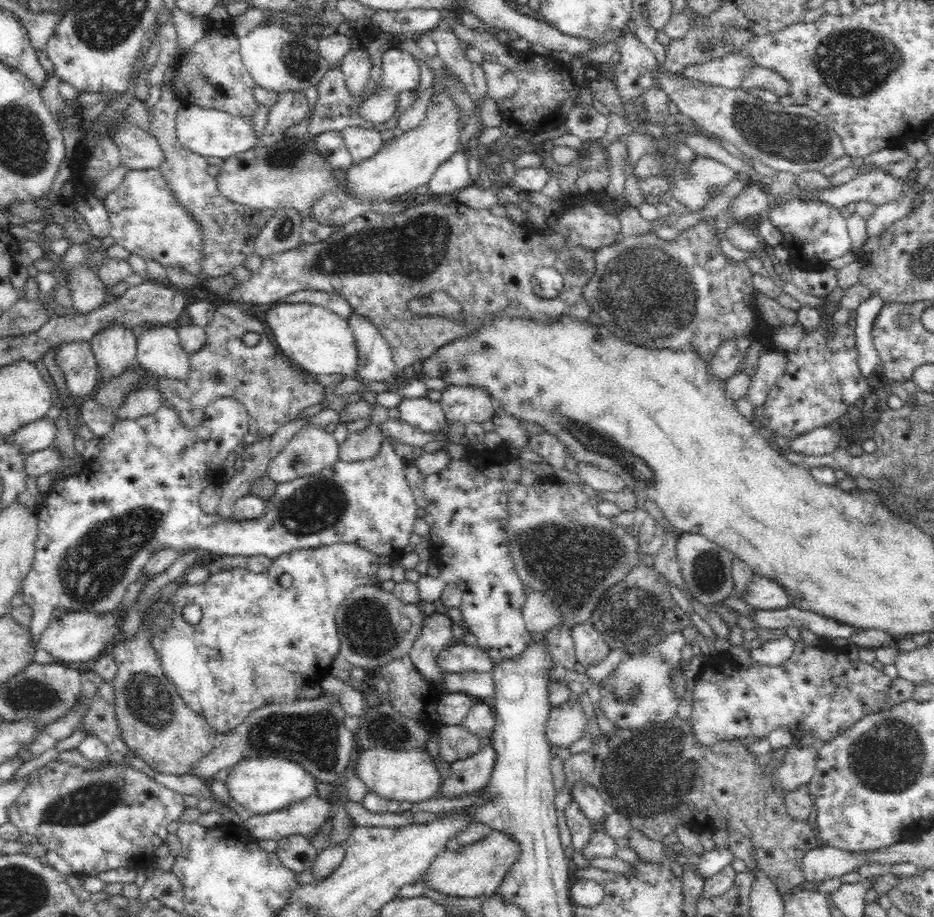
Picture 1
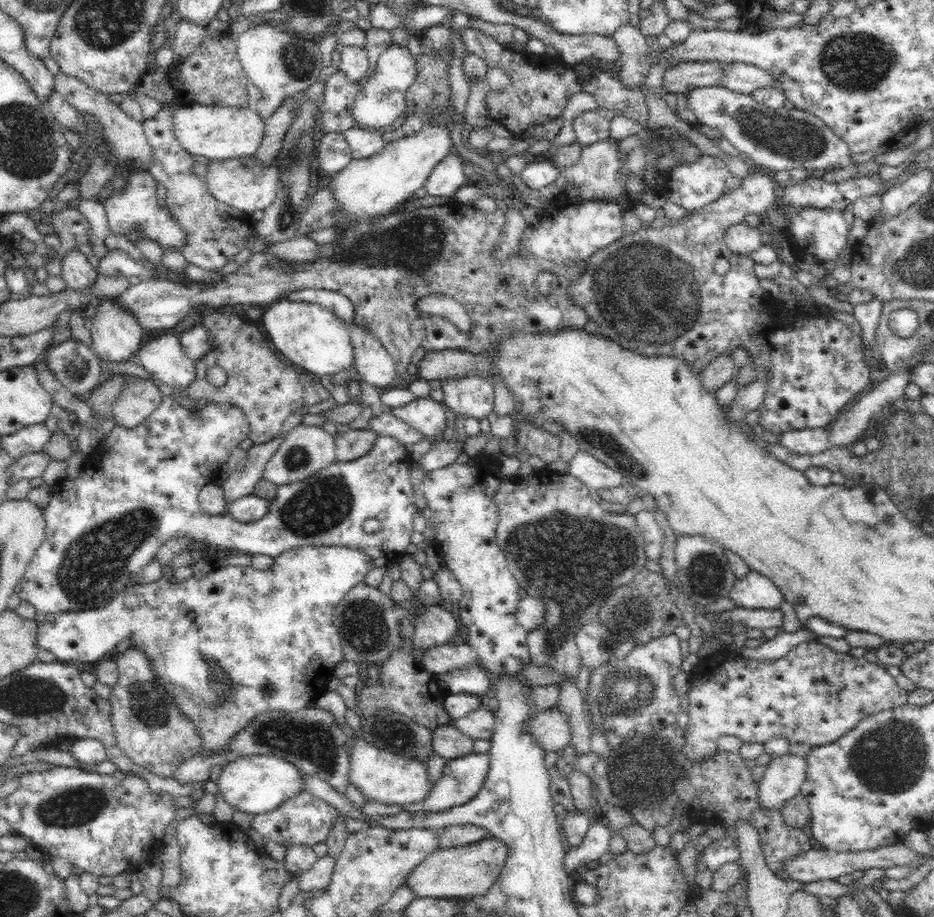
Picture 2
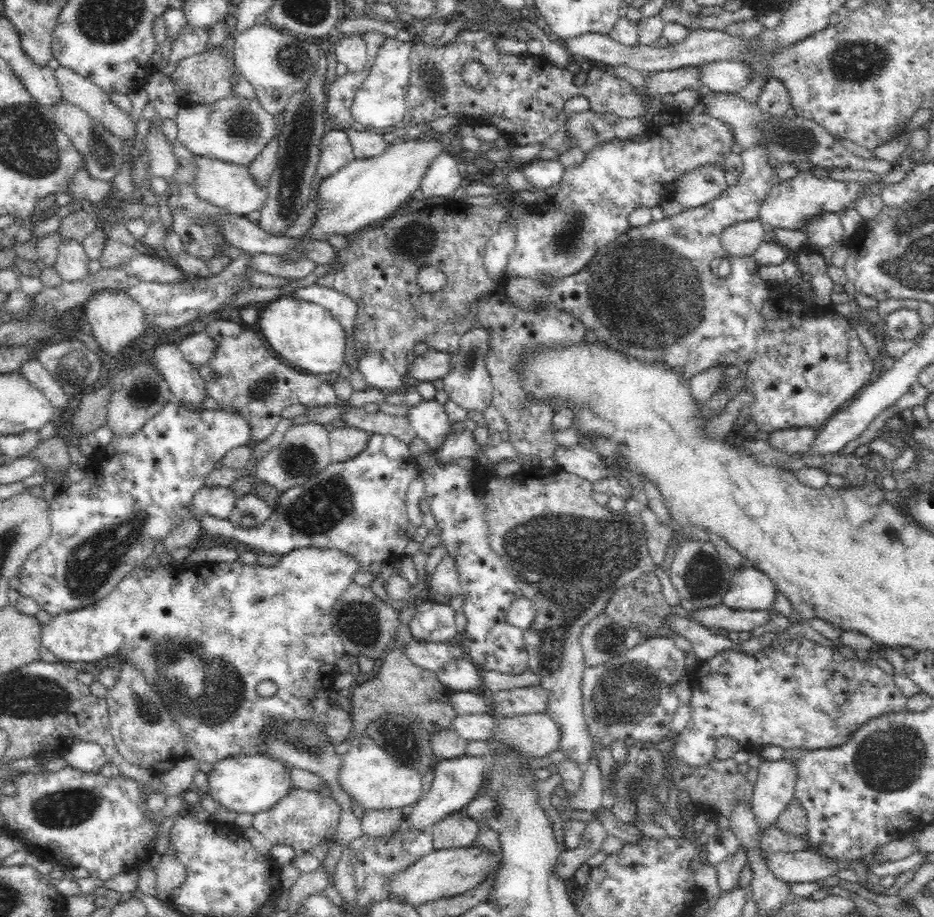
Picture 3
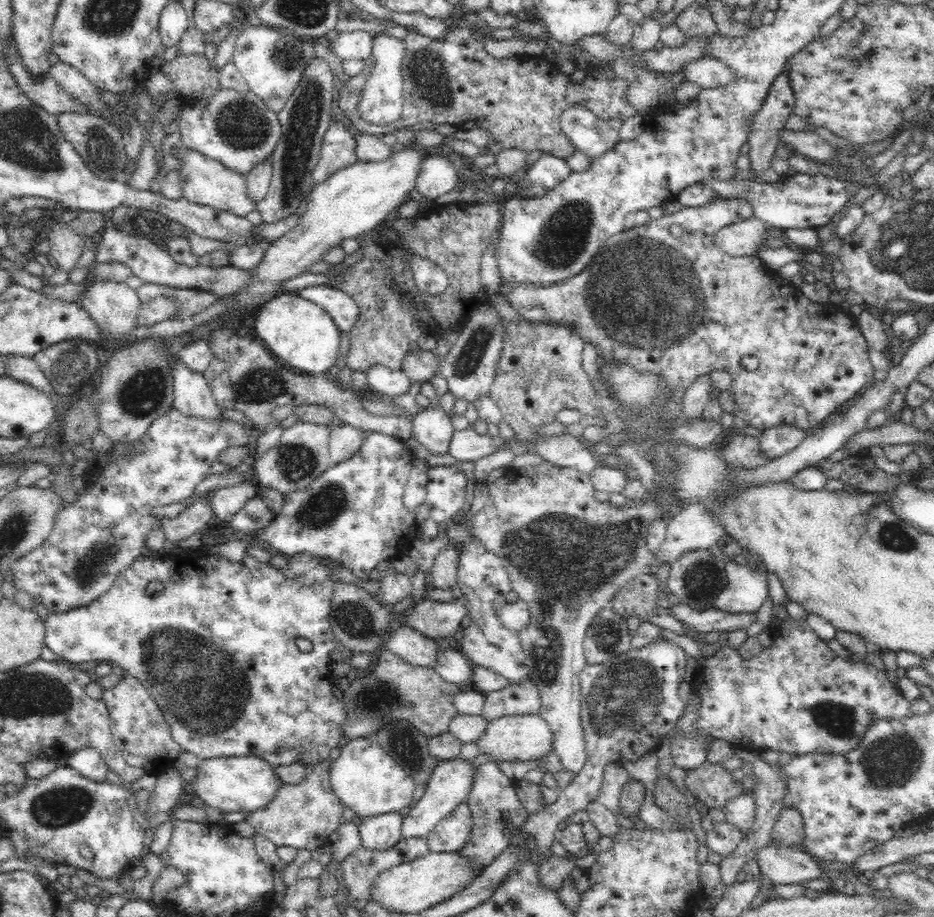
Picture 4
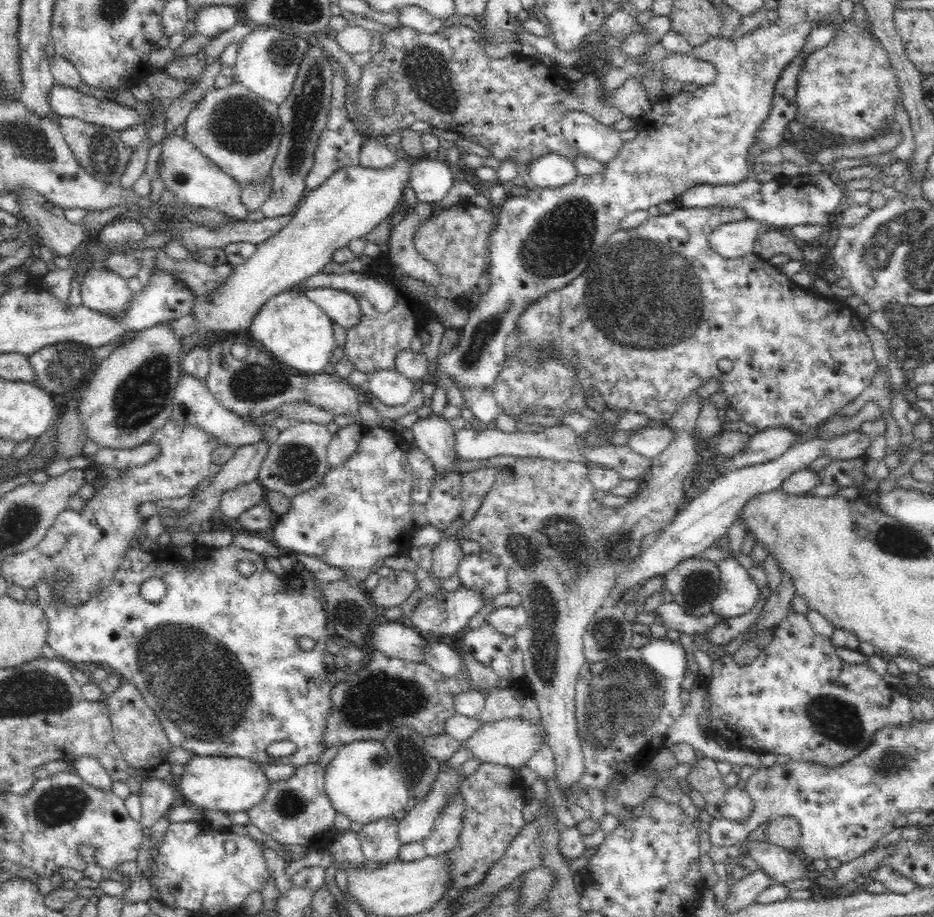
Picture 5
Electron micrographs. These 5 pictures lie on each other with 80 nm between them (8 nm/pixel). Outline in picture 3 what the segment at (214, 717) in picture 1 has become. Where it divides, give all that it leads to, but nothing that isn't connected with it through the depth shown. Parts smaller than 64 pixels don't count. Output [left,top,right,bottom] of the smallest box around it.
[41,546,364,764]

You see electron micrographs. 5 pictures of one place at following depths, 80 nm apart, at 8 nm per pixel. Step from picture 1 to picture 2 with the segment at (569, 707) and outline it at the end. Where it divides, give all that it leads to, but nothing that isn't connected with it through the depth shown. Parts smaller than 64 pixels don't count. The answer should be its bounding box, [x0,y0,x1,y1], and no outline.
[528,707,572,752]

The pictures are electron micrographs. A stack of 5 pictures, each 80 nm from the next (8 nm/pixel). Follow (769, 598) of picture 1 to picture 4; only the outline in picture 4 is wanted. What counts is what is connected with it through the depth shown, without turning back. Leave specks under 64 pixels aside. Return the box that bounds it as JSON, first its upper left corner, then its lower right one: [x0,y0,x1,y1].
[714,561,769,612]

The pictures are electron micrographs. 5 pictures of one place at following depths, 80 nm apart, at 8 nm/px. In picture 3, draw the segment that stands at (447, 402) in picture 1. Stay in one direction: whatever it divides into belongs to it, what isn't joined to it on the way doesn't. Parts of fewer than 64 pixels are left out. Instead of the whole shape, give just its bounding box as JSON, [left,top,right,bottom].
[443,327,493,414]

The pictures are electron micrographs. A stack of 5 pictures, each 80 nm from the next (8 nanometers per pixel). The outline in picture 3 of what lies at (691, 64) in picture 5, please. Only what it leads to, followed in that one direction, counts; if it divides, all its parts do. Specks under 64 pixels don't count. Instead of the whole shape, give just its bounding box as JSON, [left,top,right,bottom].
[699,60,753,93]

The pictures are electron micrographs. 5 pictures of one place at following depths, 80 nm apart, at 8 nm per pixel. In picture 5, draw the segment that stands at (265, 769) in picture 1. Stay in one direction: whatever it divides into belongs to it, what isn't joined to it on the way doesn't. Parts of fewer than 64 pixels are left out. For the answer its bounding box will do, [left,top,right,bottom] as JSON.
[175,755,272,814]

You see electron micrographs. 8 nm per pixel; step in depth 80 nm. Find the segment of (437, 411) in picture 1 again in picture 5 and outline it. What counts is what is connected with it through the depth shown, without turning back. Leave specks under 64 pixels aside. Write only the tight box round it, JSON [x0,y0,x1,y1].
[411,412,455,472]

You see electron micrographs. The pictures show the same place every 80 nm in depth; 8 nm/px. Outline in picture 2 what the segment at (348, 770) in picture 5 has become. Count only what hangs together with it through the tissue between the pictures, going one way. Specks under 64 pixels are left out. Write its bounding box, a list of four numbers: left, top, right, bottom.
[349,738,433,806]

